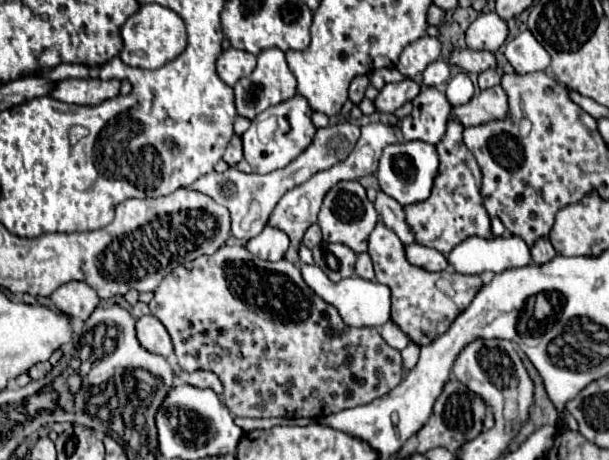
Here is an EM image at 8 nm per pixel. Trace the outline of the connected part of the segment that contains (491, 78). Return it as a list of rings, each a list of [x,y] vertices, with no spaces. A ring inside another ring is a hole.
[[[489,68],[489,70],[485,70],[485,72],[479,74],[479,88],[481,90],[493,88],[493,86],[499,84],[499,80],[501,80],[501,74],[495,68]]]

